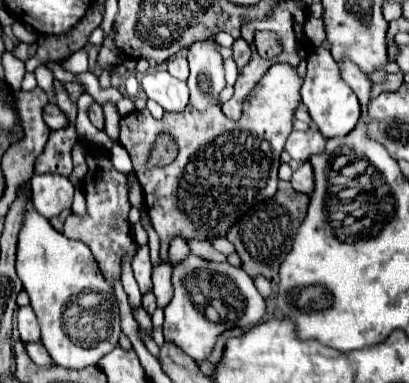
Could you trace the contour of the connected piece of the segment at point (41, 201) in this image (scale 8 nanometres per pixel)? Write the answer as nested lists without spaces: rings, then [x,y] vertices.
[[[41,174],[31,178],[31,204],[45,216],[59,216],[65,208],[71,208],[73,202],[73,184],[69,178],[57,174]]]

